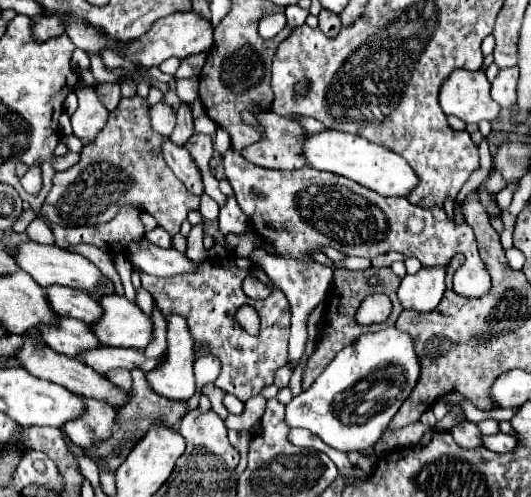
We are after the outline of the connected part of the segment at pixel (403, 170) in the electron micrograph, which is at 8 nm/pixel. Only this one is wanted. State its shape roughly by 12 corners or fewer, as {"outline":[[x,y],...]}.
{"outline":[[335,129],[305,133],[307,167],[379,195],[407,197],[415,173],[397,153]]}

